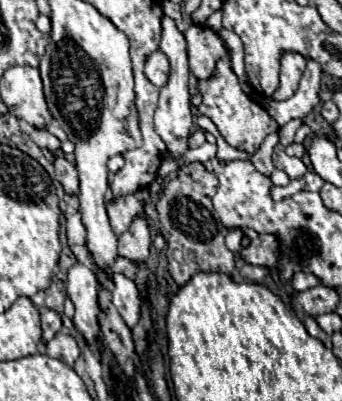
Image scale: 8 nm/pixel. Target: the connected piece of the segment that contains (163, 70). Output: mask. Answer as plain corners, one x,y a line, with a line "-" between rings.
154,50
148,58
146,58
146,68
144,74
146,78
156,84
156,86
164,86
168,80
168,56
162,50

